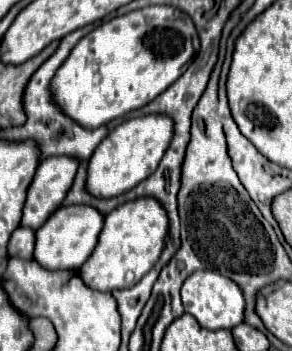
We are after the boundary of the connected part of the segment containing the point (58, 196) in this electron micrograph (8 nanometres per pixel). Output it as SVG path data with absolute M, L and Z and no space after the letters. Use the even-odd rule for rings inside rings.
M54 156L50 160L42 160L28 188L22 226L36 230L58 206L62 206L78 172L78 164L80 162L70 156Z

